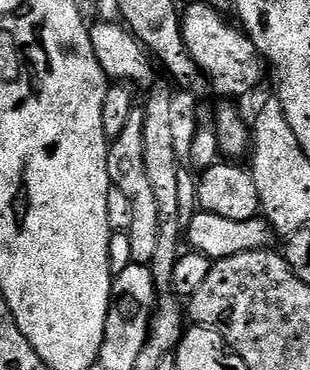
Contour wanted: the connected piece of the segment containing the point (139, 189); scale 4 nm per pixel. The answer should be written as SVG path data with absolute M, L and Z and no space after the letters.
M133 108L130 112L130 120L126 120L126 128L122 128L122 136L111 139L108 147L108 175L113 187L122 197L128 201L132 209L132 223L128 226L128 250L132 253L131 261L136 264L150 264L154 260L154 251L158 244L158 204L154 201L154 192L150 189L150 179L146 176L146 160L142 148L142 124L144 123L144 111Z

